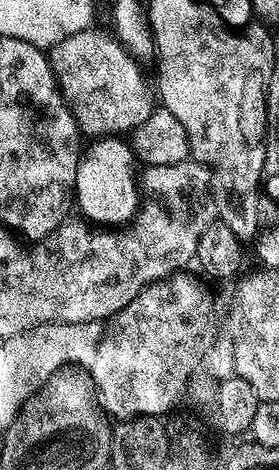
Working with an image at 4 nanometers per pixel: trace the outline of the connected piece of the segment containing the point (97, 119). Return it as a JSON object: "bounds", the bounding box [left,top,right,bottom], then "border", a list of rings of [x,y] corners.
{"bounds":[48,29,152,141],"border":[[[92,29],[72,33],[72,37],[64,37],[64,41],[55,43],[48,51],[50,71],[61,102],[66,104],[79,132],[83,136],[91,135],[91,140],[97,141],[103,137],[122,137],[133,132],[149,117],[152,110],[152,87],[146,84],[146,79],[138,69],[139,64],[118,44],[117,39],[109,34],[96,35]]]}

